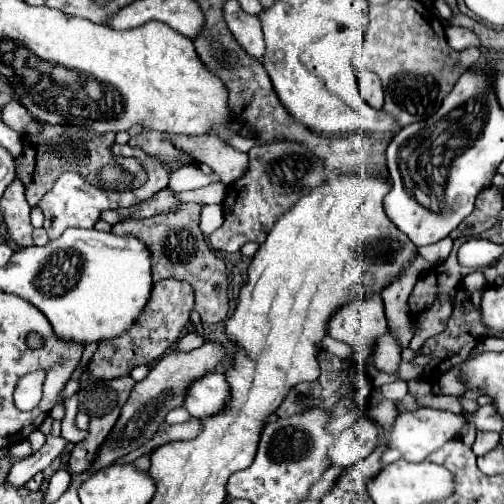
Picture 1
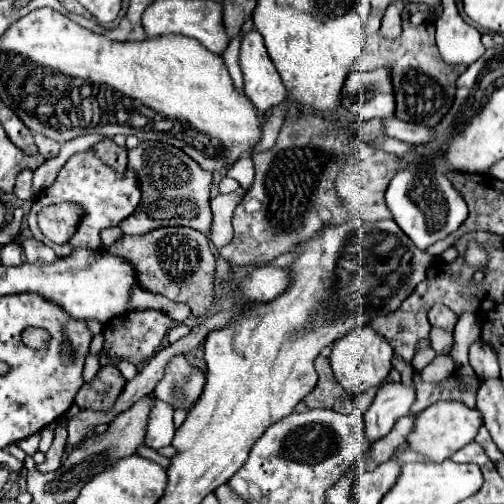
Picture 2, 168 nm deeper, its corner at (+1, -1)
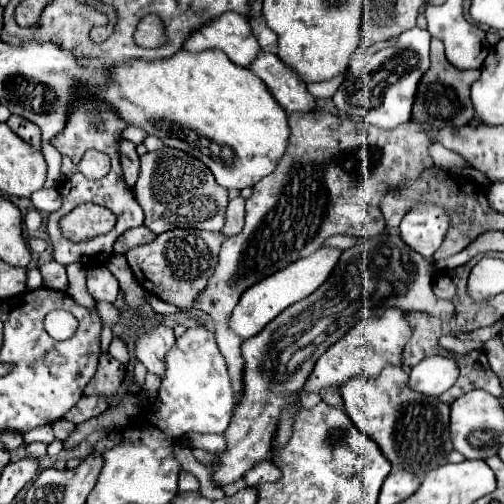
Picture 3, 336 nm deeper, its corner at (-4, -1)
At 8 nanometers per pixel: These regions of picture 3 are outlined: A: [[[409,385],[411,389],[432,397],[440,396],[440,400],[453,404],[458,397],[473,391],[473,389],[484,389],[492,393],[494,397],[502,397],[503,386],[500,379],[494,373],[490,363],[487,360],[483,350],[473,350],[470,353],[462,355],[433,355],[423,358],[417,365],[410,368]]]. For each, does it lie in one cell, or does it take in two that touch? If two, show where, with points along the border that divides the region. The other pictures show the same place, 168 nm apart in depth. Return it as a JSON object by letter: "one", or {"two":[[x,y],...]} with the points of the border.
{"A":{"two":[[456,356],[459,374],[454,383],[440,396]]}}

